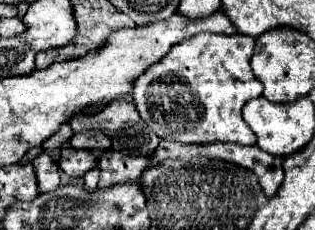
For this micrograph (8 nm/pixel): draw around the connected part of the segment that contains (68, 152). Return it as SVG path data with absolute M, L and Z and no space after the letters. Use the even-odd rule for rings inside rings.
M63 147L61 157L59 157L59 167L69 175L69 177L81 177L87 169L97 165L97 157L89 149L73 149L73 147Z

